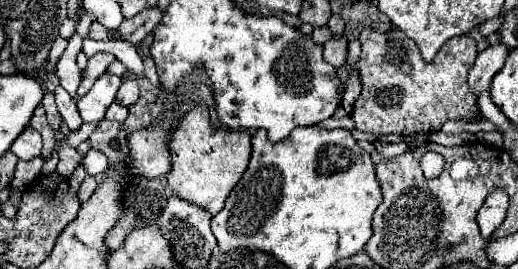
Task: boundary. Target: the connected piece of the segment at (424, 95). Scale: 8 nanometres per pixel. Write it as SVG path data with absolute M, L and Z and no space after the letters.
M393 28L391 32L375 32L375 30L363 30L361 36L361 56L359 56L359 70L361 70L361 82L363 92L355 102L351 118L355 120L357 130L373 132L373 134L401 134L401 136L417 136L417 134L429 134L441 130L441 126L447 120L471 120L471 118L483 118L477 96L471 90L467 82L467 74L477 58L477 42L471 36L455 36L443 44L443 48L437 52L433 62L425 62L419 54L417 44L407 38L401 30Z

